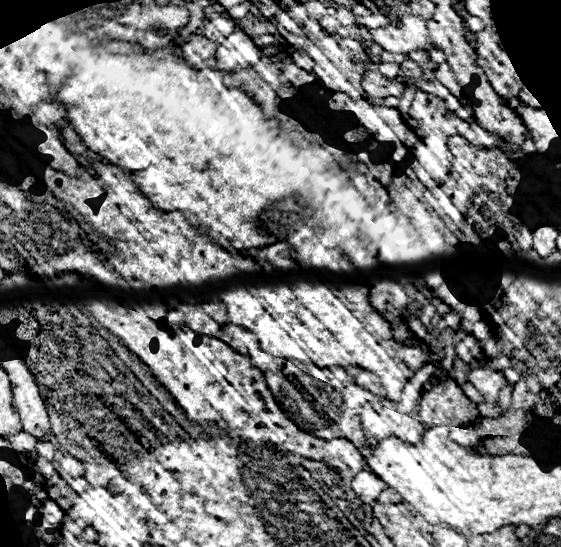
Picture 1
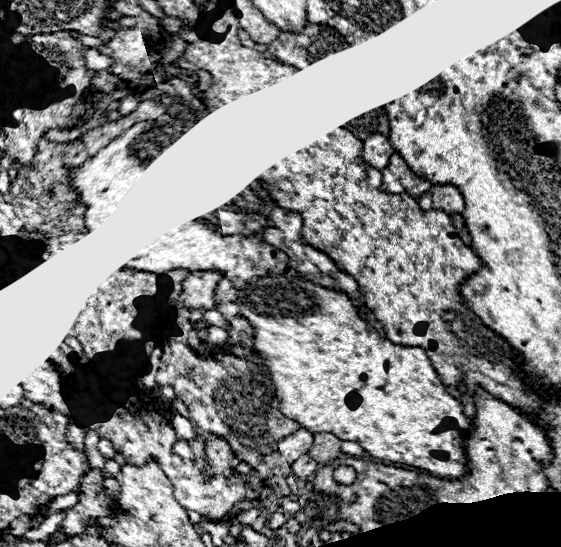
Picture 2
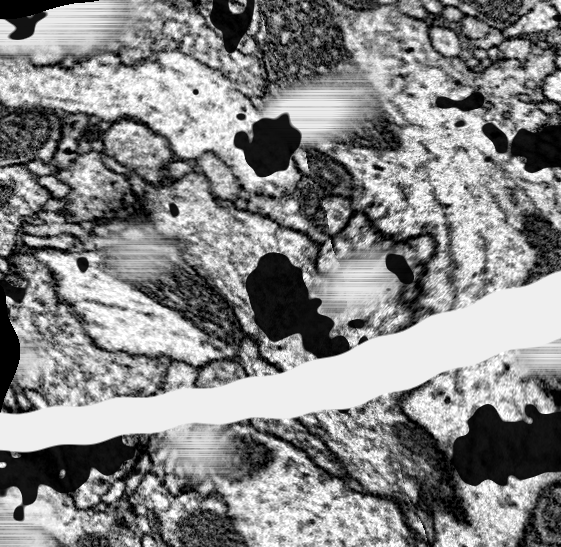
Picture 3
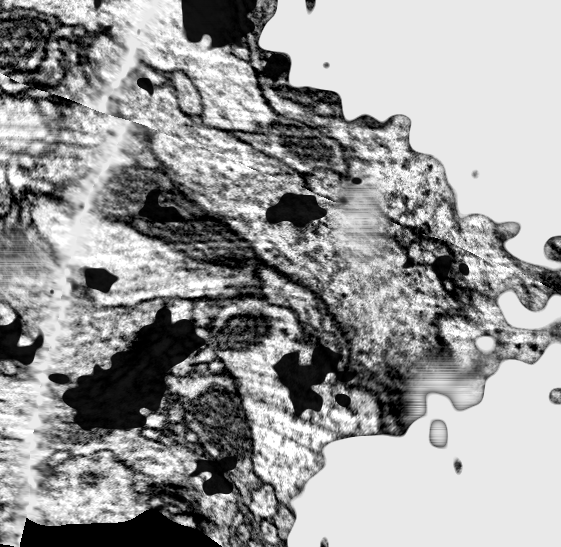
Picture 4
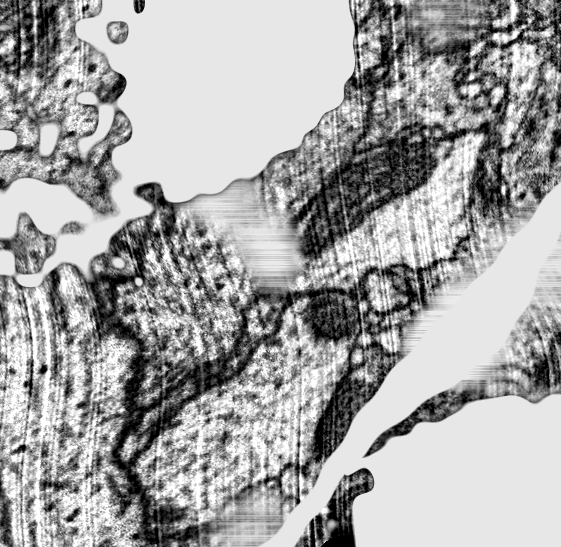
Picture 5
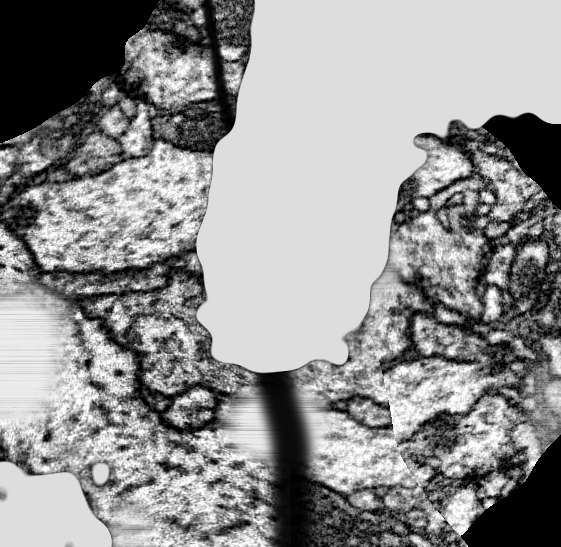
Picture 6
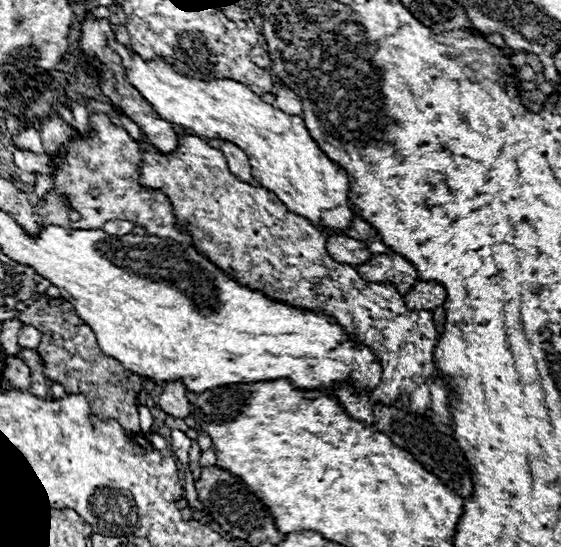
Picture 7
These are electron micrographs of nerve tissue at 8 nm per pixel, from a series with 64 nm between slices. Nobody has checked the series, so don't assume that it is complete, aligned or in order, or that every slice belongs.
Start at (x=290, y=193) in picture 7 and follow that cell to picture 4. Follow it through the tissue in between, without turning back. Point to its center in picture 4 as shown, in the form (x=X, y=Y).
(x=169, y=33)

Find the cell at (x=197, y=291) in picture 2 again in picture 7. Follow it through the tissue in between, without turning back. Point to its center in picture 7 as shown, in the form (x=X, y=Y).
(x=174, y=401)

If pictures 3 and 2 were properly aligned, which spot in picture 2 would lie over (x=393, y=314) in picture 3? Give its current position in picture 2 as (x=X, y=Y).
(x=457, y=254)

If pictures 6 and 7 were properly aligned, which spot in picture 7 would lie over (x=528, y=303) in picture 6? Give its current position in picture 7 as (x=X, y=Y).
(x=49, y=80)

